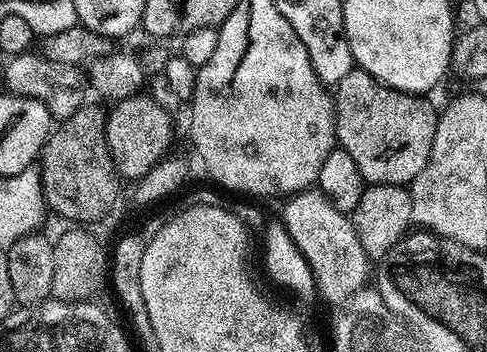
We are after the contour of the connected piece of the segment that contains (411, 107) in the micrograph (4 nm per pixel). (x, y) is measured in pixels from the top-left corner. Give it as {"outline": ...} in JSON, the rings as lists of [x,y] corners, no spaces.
{"outline":[[[353,67],[342,82],[334,86],[336,105],[336,143],[354,158],[362,178],[368,184],[403,184],[411,185],[412,179],[422,174],[422,166],[430,158],[430,146],[434,146],[434,130],[438,108],[423,95],[414,92],[399,92],[390,86],[380,84],[370,74],[358,67]]]}

